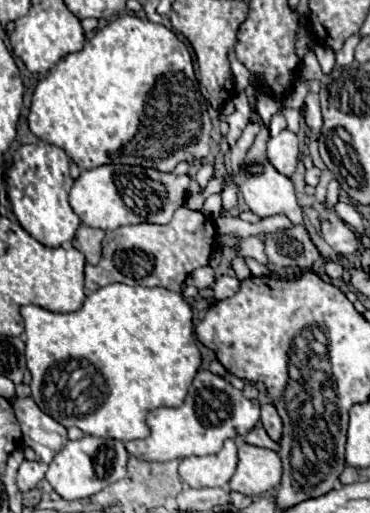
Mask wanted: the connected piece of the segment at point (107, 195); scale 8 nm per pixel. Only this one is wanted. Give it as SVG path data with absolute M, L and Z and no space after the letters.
M105 164L91 170L81 170L69 192L69 204L83 224L101 230L115 230L127 224L167 224L173 212L187 202L187 188L191 178L173 172L159 172L153 168Z

